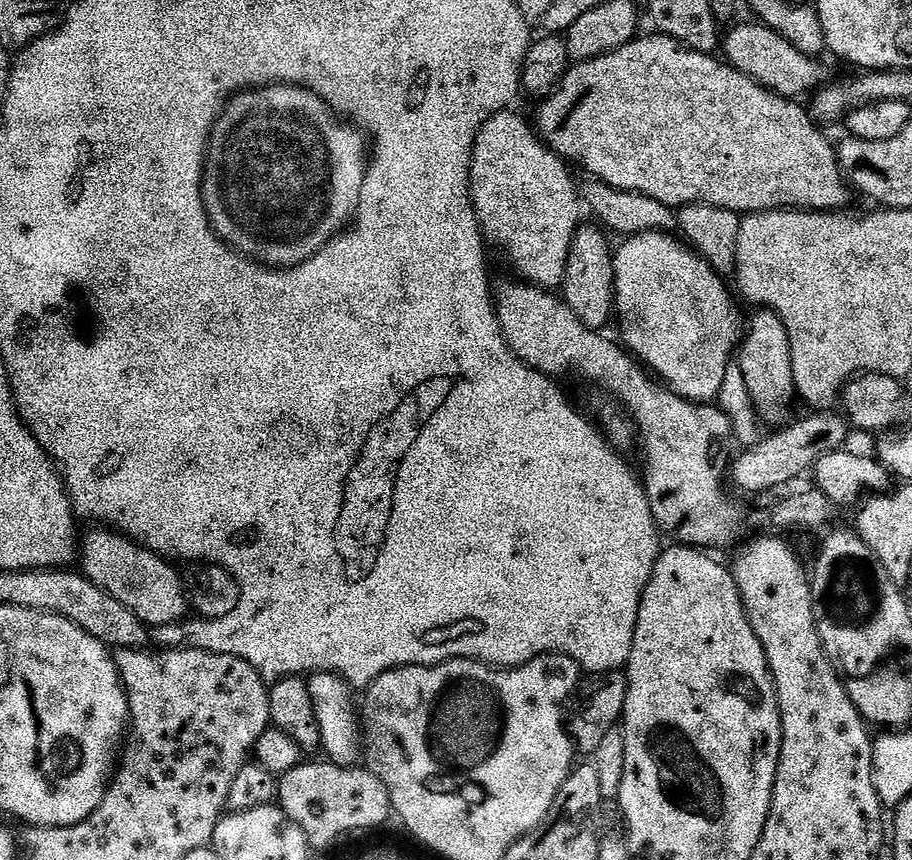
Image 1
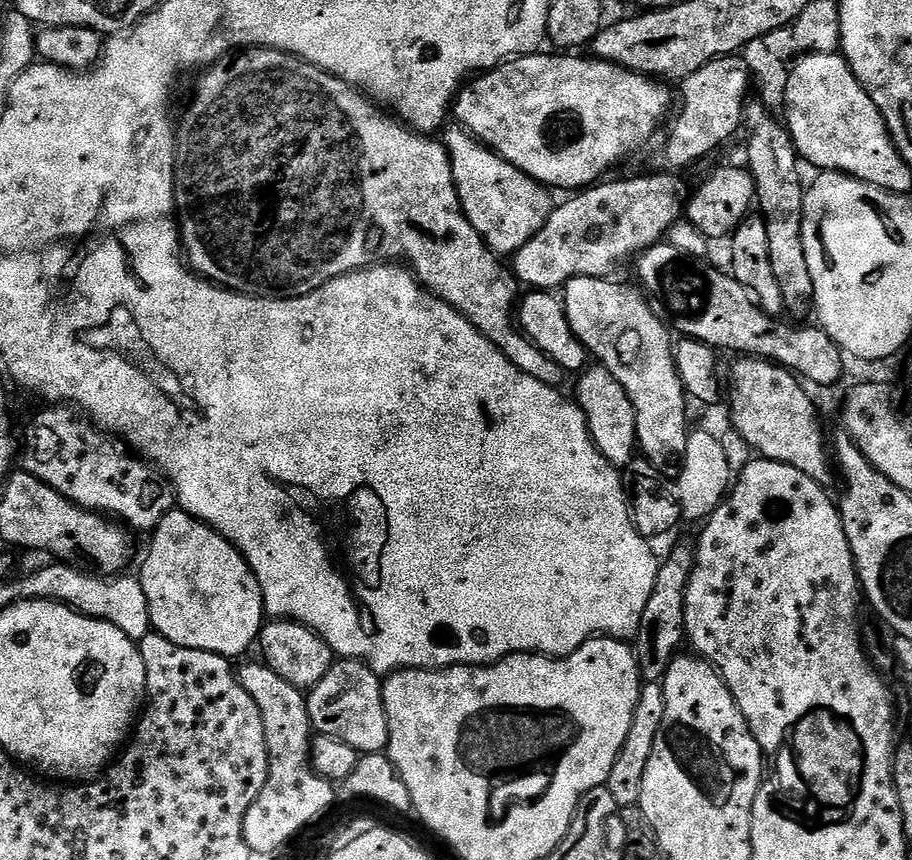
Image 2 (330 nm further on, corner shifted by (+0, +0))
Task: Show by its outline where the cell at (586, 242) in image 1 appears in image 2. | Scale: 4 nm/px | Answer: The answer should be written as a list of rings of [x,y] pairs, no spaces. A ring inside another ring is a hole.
[[[603,366],[589,367],[579,373],[577,380],[580,381],[576,384],[574,400],[584,411],[590,438],[596,443],[608,464],[613,464],[618,470],[624,470],[628,463],[633,463],[632,455],[637,455],[638,452],[638,418],[634,414],[634,402],[630,402],[630,394],[622,390],[622,382],[618,382],[618,378],[610,375]]]

